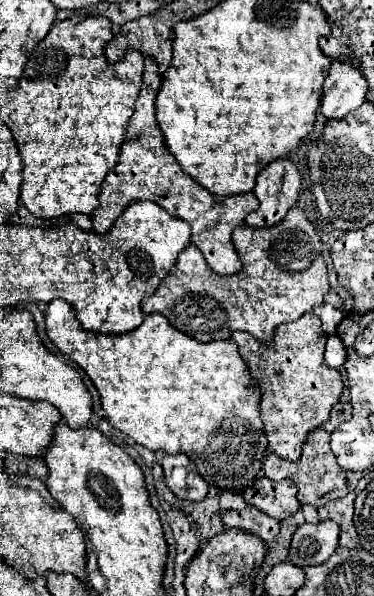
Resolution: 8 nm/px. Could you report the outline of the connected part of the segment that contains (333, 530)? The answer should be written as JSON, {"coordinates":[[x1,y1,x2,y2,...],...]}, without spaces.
{"coordinates":[[331,520,319,524,303,524,297,528,289,548,289,562,297,568,323,564,337,548,339,526]]}

